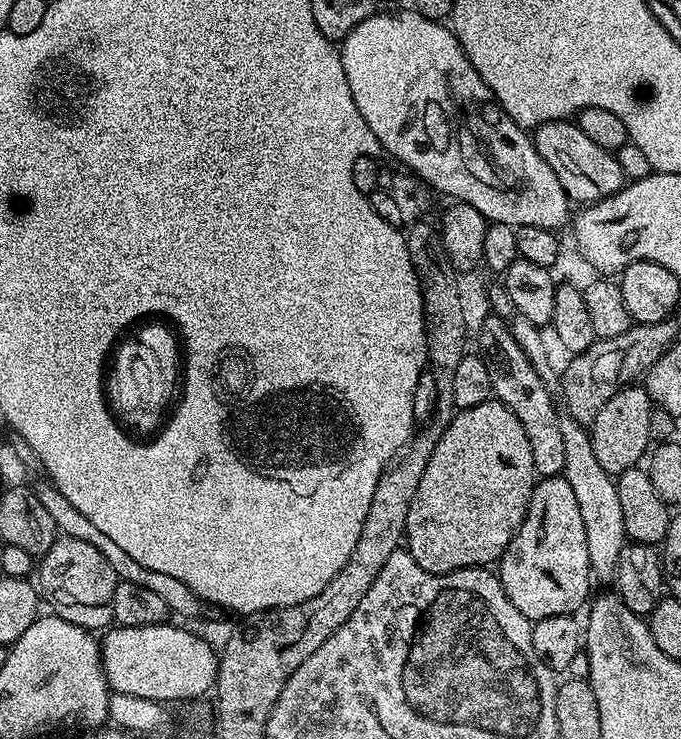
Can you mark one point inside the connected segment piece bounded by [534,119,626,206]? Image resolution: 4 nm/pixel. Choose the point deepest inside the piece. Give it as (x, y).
(588, 173)

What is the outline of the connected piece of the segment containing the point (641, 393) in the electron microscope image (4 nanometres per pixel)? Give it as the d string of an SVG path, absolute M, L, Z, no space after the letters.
M629 386L619 388L614 398L610 398L610 402L606 402L602 410L598 410L598 414L591 422L590 433L594 454L597 455L603 470L611 474L619 474L628 468L637 467L641 463L640 459L642 461L645 459L652 440L650 418L653 407L647 387Z

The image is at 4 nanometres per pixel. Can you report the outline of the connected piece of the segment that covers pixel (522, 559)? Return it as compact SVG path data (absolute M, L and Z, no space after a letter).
M563 475L545 476L532 489L526 518L498 561L498 575L510 602L514 602L514 606L518 606L518 610L522 610L522 614L526 614L526 618L533 622L551 616L576 614L580 607L585 607L589 599L588 587L594 584L594 575L590 554L587 553L586 529L578 508L578 498Z

